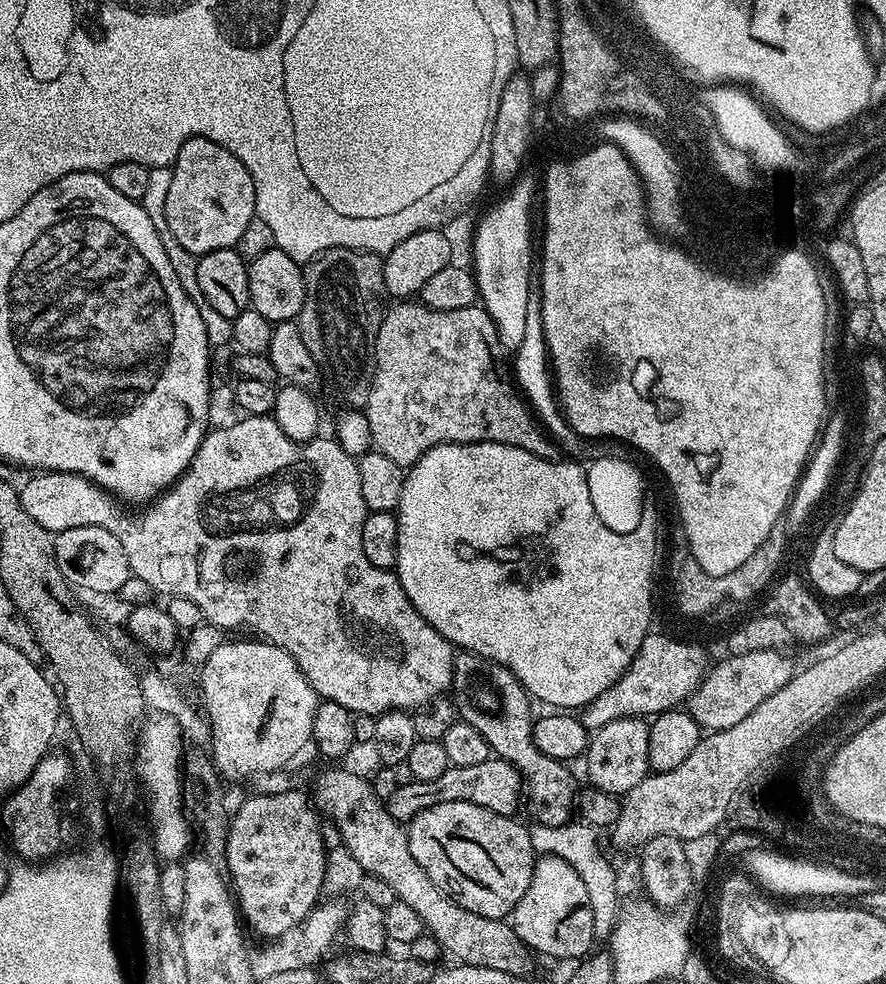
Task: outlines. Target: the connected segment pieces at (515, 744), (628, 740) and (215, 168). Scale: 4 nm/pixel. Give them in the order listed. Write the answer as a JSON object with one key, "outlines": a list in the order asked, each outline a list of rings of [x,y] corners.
{"outlines":[[[[480,662],[476,668],[476,684],[480,688],[496,688],[496,700],[492,696],[484,696],[480,704],[484,708],[492,708],[492,712],[483,712],[480,708],[468,704],[462,708],[462,718],[492,748],[493,753],[501,760],[509,760],[522,773],[526,781],[526,792],[532,795],[532,812],[535,822],[546,826],[558,827],[573,819],[578,808],[578,787],[567,763],[550,758],[538,750],[532,737],[532,704],[527,690],[518,682],[518,678],[506,666],[491,662]]],[[[627,716],[612,720],[591,735],[584,755],[586,774],[591,787],[604,793],[625,796],[649,775],[648,725],[649,723],[641,717]]],[[[191,136],[178,150],[176,163],[170,168],[171,172],[168,189],[164,192],[163,227],[166,232],[168,227],[167,235],[172,235],[180,250],[193,258],[205,256],[207,252],[214,250],[235,248],[242,238],[242,230],[246,230],[246,226],[250,226],[256,216],[256,191],[246,166],[242,166],[242,162],[234,158],[230,150],[218,146],[218,142],[210,142],[210,138],[205,136]]]]}

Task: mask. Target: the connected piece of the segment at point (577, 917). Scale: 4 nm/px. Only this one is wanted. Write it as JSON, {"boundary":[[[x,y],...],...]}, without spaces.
{"boundary":[[[541,855],[533,863],[528,877],[528,889],[520,899],[518,913],[520,917],[514,920],[514,927],[518,938],[523,944],[528,945],[533,953],[541,952],[544,956],[553,956],[556,960],[579,961],[593,951],[591,906],[588,904],[586,888],[583,880],[574,870],[574,866],[558,856]]]}

